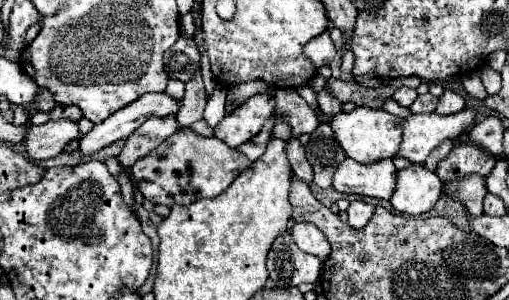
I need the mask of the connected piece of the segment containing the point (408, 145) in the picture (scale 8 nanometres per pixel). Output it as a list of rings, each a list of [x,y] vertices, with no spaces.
[[[470,107],[454,115],[438,115],[438,113],[412,115],[402,123],[404,135],[396,155],[422,165],[428,153],[432,153],[432,149],[436,149],[440,143],[444,143],[446,139],[458,141],[460,135],[476,123],[476,115],[478,113]]]

